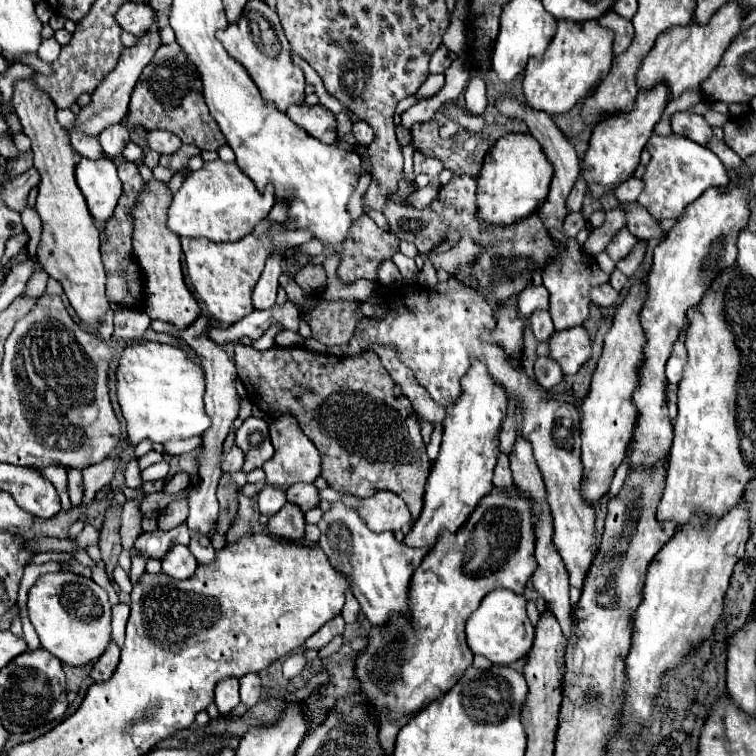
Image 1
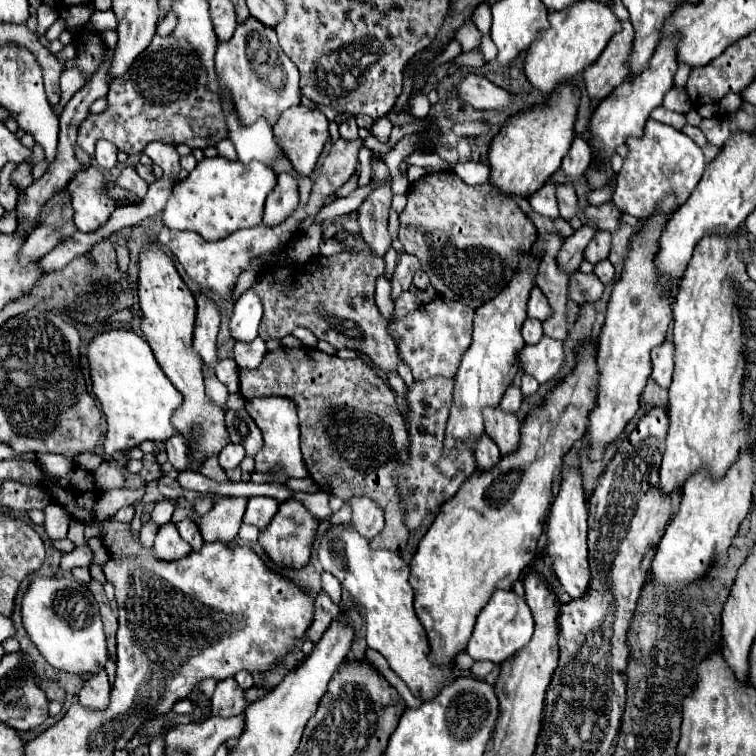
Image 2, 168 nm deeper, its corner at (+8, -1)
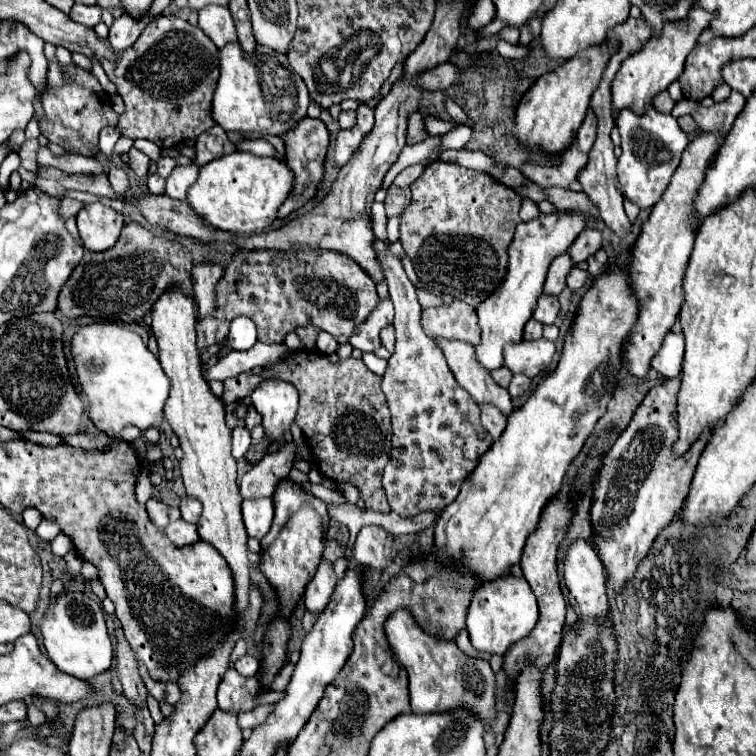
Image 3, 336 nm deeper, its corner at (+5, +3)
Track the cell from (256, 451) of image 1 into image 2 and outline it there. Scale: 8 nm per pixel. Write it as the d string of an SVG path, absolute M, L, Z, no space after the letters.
M226 410L226 428L234 444L242 444L248 456L254 456L262 448L262 432L246 410Z

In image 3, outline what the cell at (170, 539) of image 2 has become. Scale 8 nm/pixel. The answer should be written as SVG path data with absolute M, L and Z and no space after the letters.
M185 520L169 522L169 526L165 528L165 536L167 536L175 546L189 546L189 544L193 544L193 542L199 540L197 526L185 524Z

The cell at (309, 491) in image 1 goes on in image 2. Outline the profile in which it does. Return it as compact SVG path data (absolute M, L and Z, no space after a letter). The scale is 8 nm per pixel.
M318 490L318 492L314 492L314 494L296 492L294 498L298 498L298 500L300 500L316 518L320 518L320 520L328 520L328 518L334 514L334 512L330 510L330 506L328 506L328 494L322 492L322 490Z

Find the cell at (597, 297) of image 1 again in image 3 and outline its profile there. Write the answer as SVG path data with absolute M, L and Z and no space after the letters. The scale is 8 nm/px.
M573 266L571 272L569 272L569 276L567 276L567 286L569 286L573 292L577 292L579 288L583 288L583 286L587 284L587 280L589 280L589 272Z

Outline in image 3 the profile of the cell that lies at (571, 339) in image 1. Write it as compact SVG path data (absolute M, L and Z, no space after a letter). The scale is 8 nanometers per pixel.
M547 338L531 340L531 342L517 342L505 346L505 366L511 372L527 374L529 378L535 378L539 372L543 372L555 354L555 342Z

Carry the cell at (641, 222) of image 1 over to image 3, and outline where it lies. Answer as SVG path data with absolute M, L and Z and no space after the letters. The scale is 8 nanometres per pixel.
M545 188L545 194L549 196L549 202L557 210L565 212L585 212L593 218L599 218L599 208L591 202L591 198L585 192L573 192L573 190L563 190L563 188Z

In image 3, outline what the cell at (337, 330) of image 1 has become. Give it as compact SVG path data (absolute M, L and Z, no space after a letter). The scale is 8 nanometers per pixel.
M243 250L235 254L235 258L229 262L223 278L217 284L217 312L209 316L209 320L203 320L197 324L197 346L199 352L205 352L211 344L225 340L229 322L237 314L253 316L253 322L259 330L259 342L263 344L281 344L289 332L293 332L299 326L313 324L325 332L329 332L339 344L349 342L353 328L361 326L367 316L375 310L379 302L375 282L371 276L347 254L335 252L335 250Z

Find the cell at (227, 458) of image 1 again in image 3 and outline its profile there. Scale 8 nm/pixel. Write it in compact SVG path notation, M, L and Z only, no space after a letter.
M235 428L233 430L233 458L239 460L243 458L243 454L247 452L251 444L251 434L247 428Z

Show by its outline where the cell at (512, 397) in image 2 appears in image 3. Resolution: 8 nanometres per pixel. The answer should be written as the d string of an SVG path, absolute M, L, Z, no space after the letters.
M499 368L497 372L491 372L493 380L501 386L501 388L509 388L509 382L513 378L513 372L509 372L509 368Z

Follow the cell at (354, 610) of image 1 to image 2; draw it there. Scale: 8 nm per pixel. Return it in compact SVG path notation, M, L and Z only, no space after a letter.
M322 572L322 588L336 604L340 604L340 582L336 576L332 576L330 572Z

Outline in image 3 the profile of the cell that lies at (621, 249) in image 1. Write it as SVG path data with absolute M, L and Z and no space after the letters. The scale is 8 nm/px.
M585 228L577 238L575 242L571 244L569 248L569 254L573 256L573 262L581 262L581 260L587 260L589 256L593 256L597 250L601 250L601 242L603 242L603 236L599 230L595 228Z

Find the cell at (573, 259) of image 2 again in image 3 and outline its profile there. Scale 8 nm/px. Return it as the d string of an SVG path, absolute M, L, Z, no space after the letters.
M565 252L561 256L557 256L551 266L549 266L549 272L547 272L547 280L545 280L545 290L543 292L549 292L549 294L559 294L563 288L565 288L565 278L569 274L569 270L573 268L573 260L571 260L571 254Z

